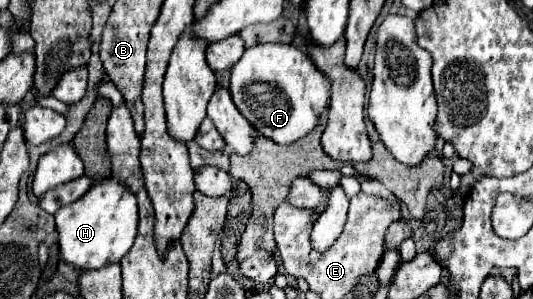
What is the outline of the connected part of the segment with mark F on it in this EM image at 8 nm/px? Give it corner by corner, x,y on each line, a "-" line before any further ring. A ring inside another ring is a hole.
259,44
245,50
243,58
231,68
231,96
239,112
255,130
279,144
291,144
307,136
329,104
331,78
293,44

